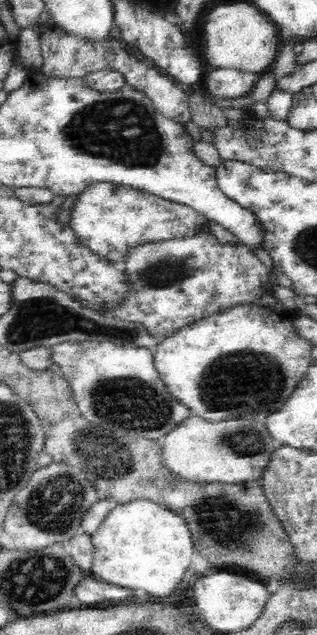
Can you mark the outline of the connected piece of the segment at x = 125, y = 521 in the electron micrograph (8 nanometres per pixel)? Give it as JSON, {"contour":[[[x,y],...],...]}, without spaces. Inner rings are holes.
{"contour":[[[135,498],[128,502],[116,503],[108,512],[103,523],[99,525],[99,529],[92,533],[92,542],[94,545],[94,558],[92,561],[91,573],[93,577],[99,581],[111,583],[113,585],[121,585],[128,588],[133,588],[137,591],[137,598],[139,598],[139,591],[151,591],[153,595],[167,595],[169,591],[173,591],[175,587],[181,587],[181,581],[184,581],[184,575],[187,567],[191,564],[191,555],[195,553],[195,544],[193,541],[193,533],[191,533],[190,526],[186,519],[181,517],[175,510],[167,509],[163,504],[159,504],[151,498]]]}

